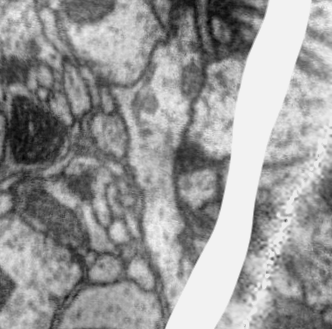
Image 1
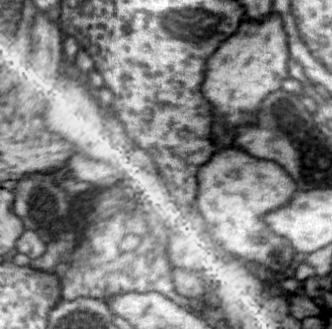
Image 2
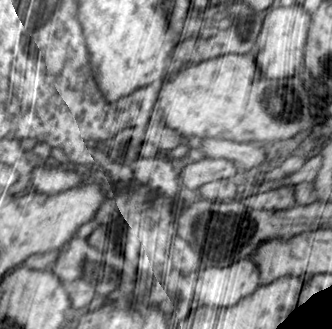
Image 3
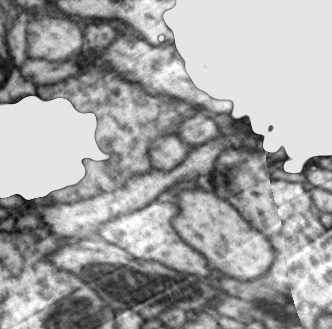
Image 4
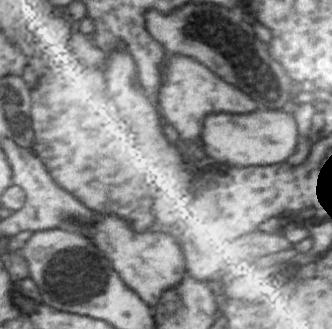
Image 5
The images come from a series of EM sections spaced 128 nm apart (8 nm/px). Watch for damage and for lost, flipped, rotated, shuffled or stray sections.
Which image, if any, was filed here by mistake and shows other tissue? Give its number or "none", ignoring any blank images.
none

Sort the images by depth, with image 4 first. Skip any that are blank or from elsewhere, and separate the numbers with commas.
4, 5, 2, 3, 1

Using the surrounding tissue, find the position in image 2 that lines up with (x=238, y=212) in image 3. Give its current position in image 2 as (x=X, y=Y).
(x=190, y=325)

